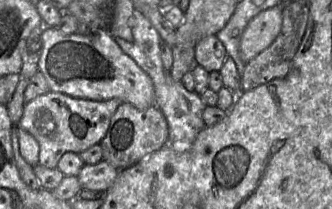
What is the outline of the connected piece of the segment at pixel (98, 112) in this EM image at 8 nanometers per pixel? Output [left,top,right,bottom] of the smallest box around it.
[17,91,123,169]

